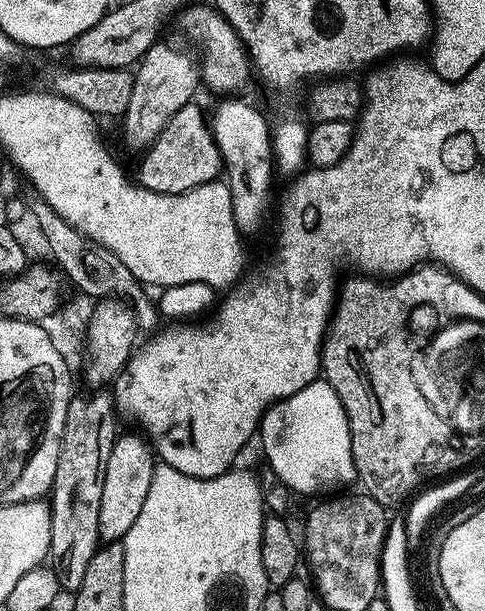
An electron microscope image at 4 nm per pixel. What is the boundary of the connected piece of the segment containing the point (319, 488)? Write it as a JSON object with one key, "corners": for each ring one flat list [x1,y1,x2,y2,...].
{"corners":[[324,378,315,379,300,392,275,402,263,414,260,440,268,467,277,473,292,493,305,496,333,494,355,484,358,479,348,414,337,392]]}

